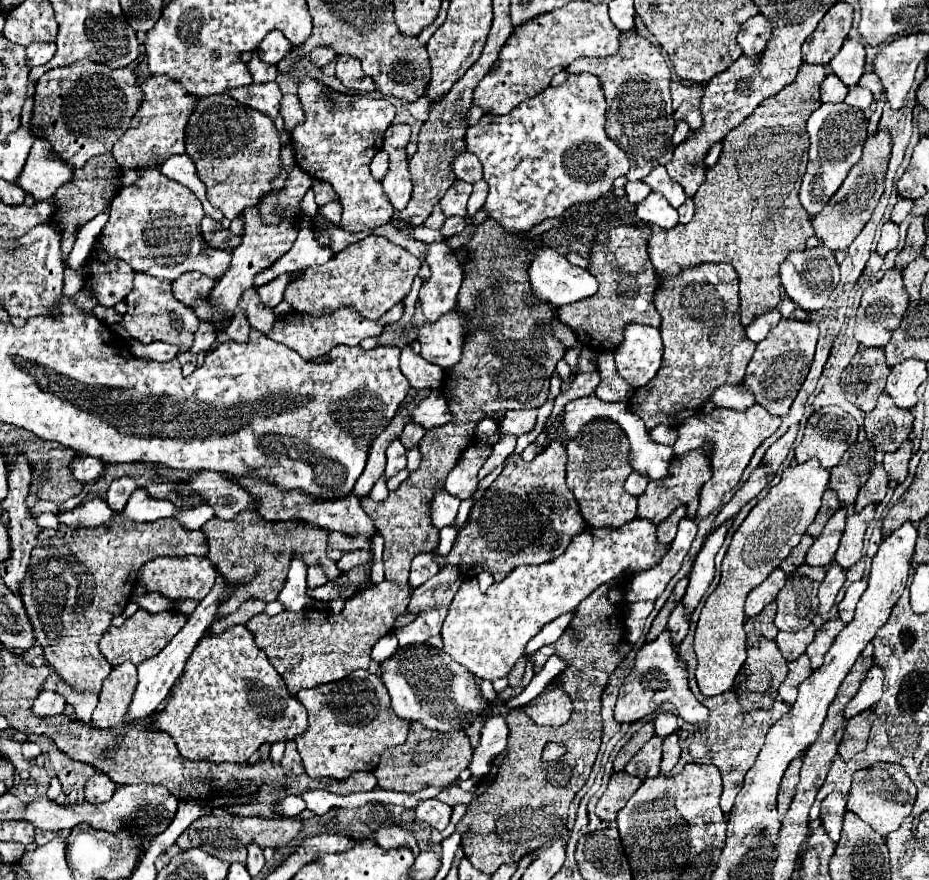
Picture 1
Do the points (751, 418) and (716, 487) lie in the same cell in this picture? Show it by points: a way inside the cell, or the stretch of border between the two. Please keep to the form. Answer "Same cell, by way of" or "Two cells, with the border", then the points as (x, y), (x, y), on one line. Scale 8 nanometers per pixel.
Same cell, by way of (730, 474)

